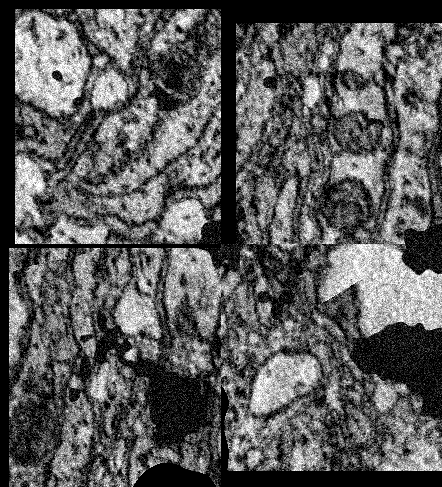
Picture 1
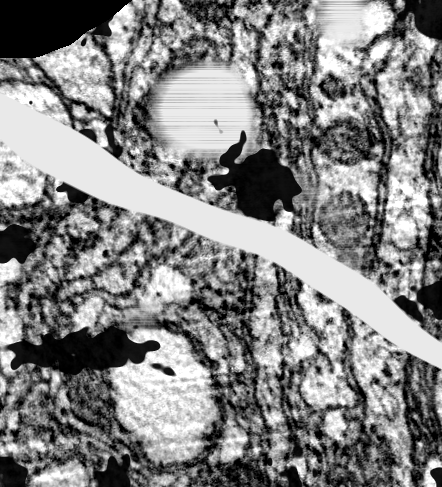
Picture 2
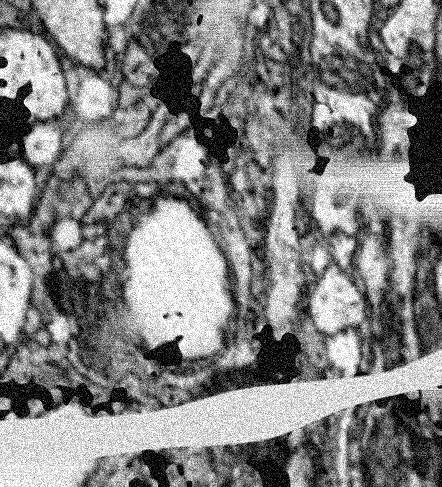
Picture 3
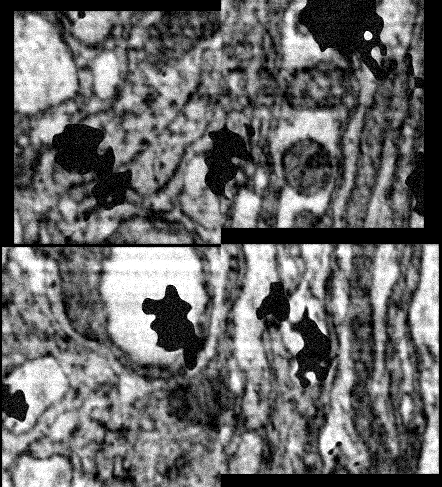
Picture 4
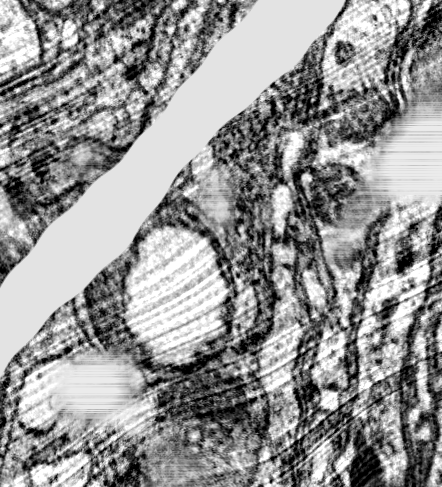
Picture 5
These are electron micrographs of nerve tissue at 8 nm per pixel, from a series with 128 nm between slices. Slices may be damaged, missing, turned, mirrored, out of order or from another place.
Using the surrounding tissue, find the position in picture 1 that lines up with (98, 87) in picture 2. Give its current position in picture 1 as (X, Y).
(117, 28)

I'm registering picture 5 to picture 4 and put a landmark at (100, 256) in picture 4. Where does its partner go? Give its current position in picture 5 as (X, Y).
(123, 273)

